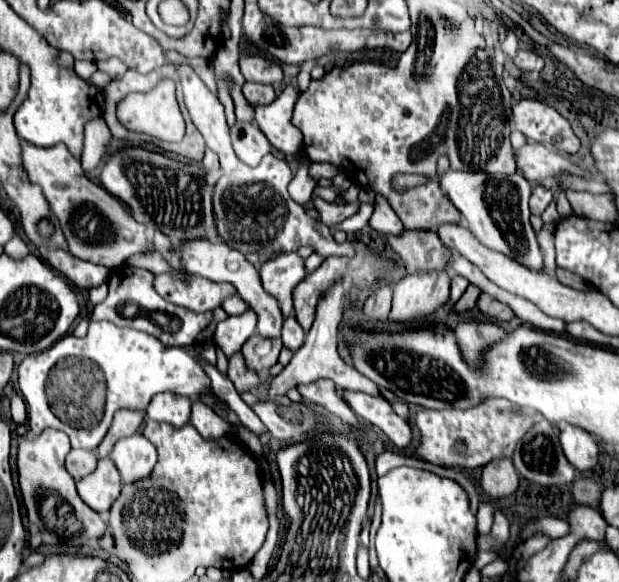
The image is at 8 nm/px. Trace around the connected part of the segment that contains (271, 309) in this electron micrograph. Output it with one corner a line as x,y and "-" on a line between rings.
193,240
183,244
183,264
187,268
187,272
195,272
197,276
209,278
213,282
231,282
237,288
237,294
255,310
257,314
257,332
263,338
279,338
281,336
281,326
283,326
283,314
279,310
277,300
267,294
261,286
259,280
259,272
253,264
247,262
247,258
237,252
235,248
229,248
223,242
211,242
211,240

